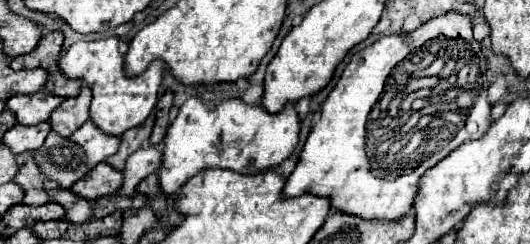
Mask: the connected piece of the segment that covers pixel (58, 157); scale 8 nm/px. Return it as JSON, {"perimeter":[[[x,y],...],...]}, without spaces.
{"perimeter":[[[54,131],[48,133],[44,145],[32,155],[40,171],[48,179],[60,183],[60,187],[72,187],[88,173],[84,149]]]}

